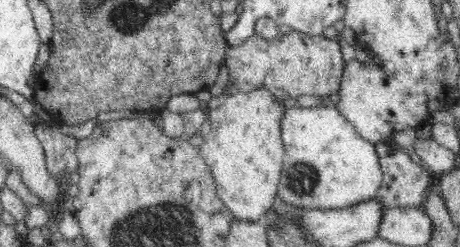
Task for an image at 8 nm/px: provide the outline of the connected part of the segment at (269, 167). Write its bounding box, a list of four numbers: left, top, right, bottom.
[199,89,286,221]

